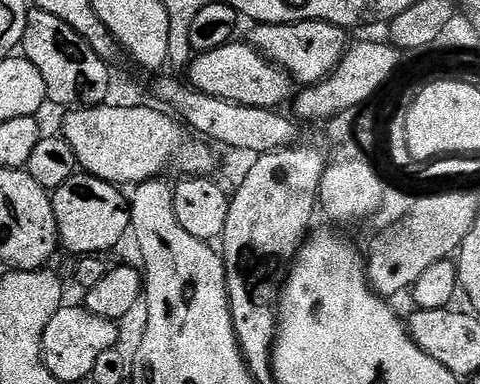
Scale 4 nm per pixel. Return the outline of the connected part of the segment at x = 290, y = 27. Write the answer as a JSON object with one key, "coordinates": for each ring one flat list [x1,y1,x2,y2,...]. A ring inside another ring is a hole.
{"coordinates":[[293,21,292,23,276,23,275,25,253,26,248,37,262,56,286,70,286,74,299,86,309,87,320,83,330,76,342,63,342,56,348,48,347,30,327,21]]}

